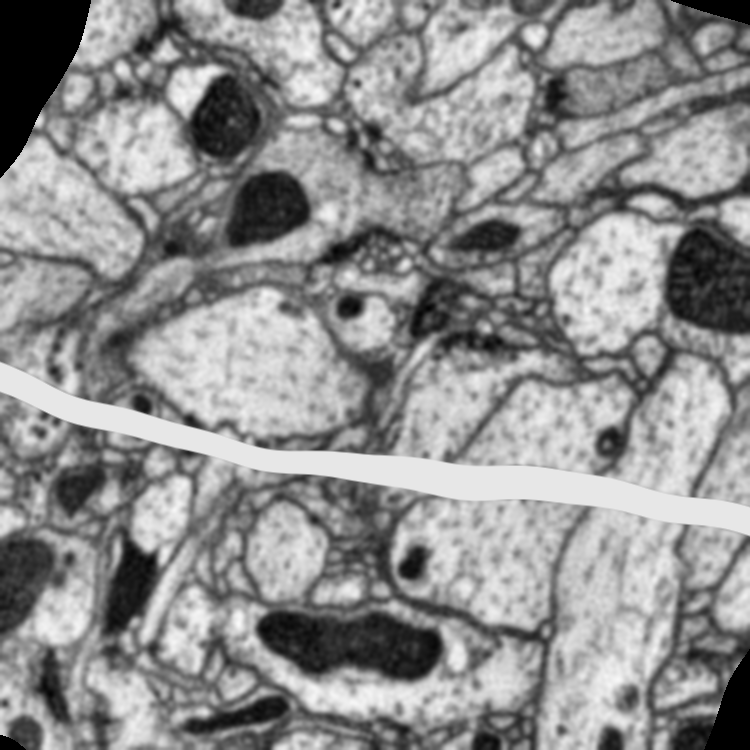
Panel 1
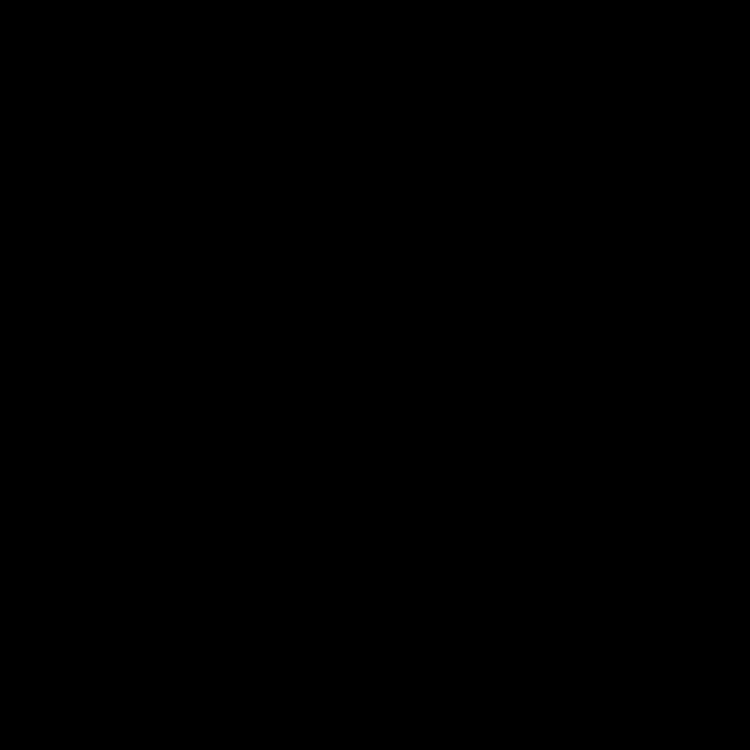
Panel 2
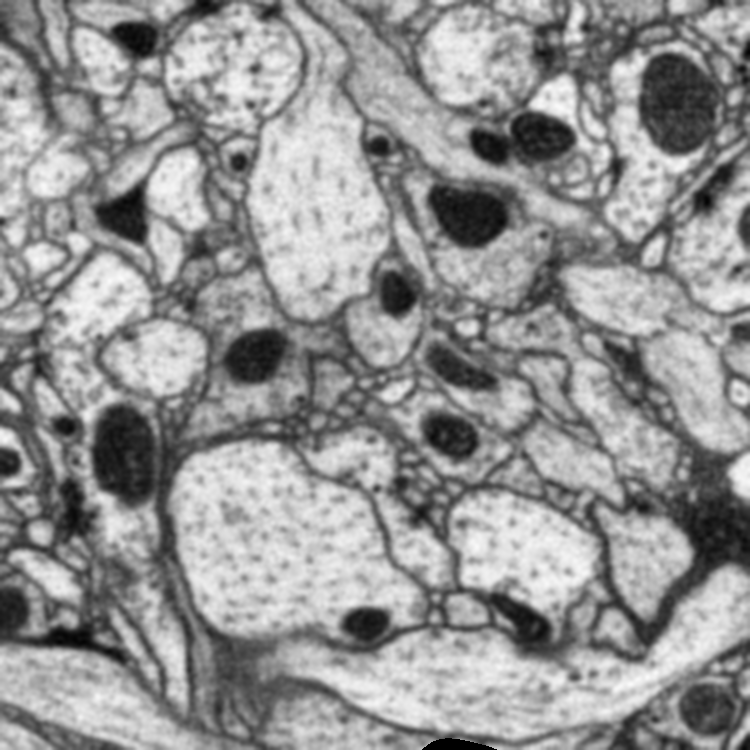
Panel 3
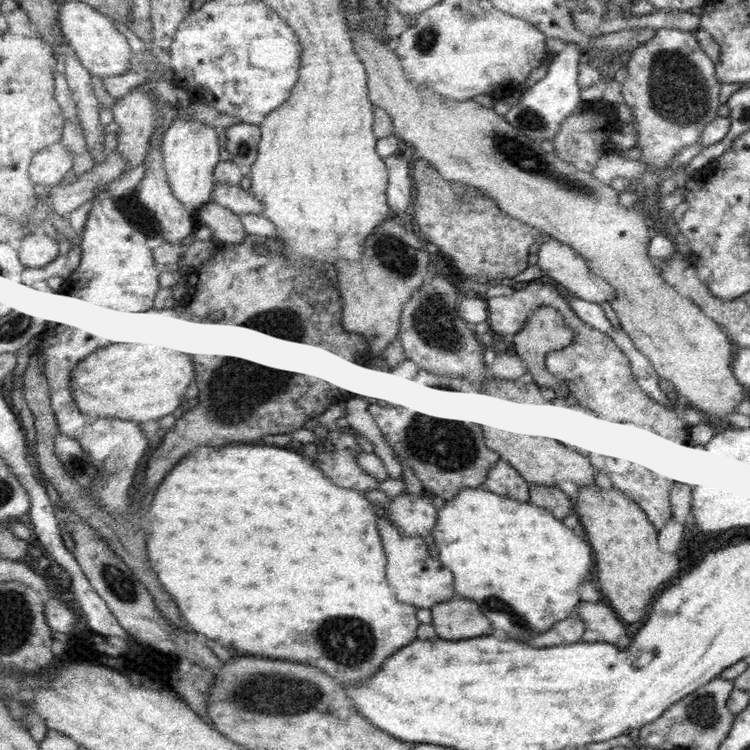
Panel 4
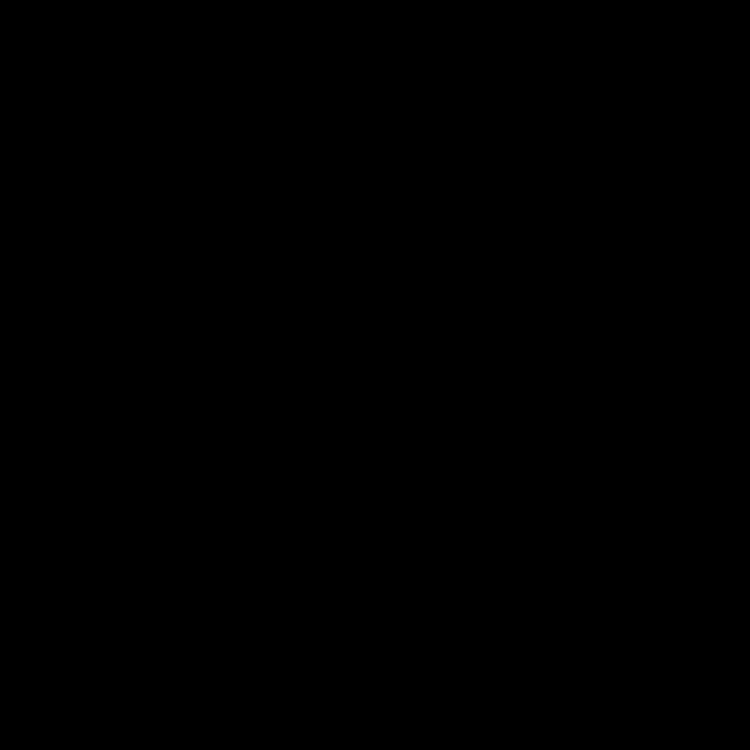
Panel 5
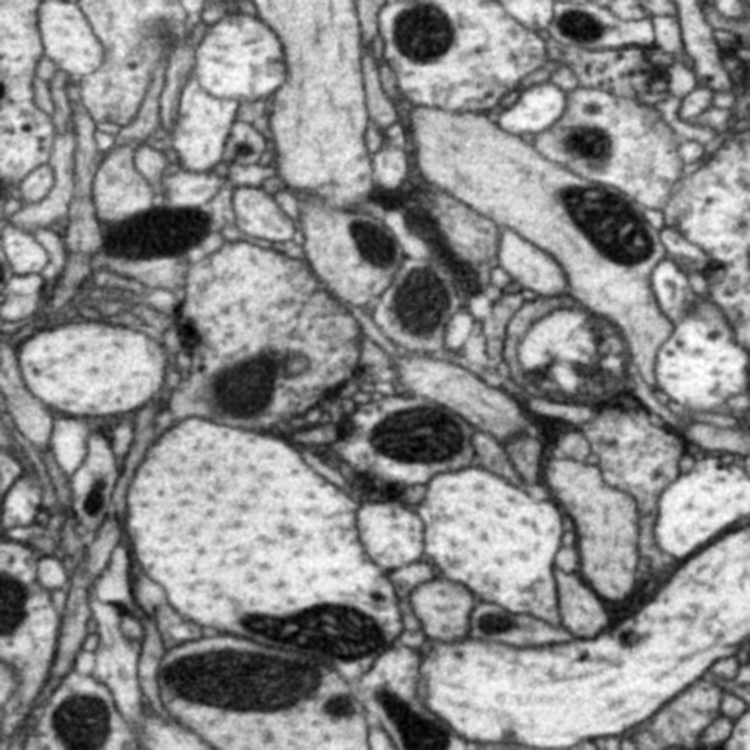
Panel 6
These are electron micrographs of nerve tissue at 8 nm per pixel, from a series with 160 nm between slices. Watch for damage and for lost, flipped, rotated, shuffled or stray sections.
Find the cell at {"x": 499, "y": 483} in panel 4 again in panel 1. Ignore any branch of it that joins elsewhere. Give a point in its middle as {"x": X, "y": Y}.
{"x": 533, "y": 267}

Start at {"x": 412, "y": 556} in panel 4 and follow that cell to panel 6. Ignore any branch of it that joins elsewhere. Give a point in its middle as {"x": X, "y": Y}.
{"x": 405, "y": 578}

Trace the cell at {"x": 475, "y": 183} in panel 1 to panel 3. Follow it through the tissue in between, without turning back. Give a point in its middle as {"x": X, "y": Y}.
{"x": 548, "y": 373}

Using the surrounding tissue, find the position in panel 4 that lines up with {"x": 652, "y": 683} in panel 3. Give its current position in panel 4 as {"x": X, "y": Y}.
{"x": 650, "y": 690}

